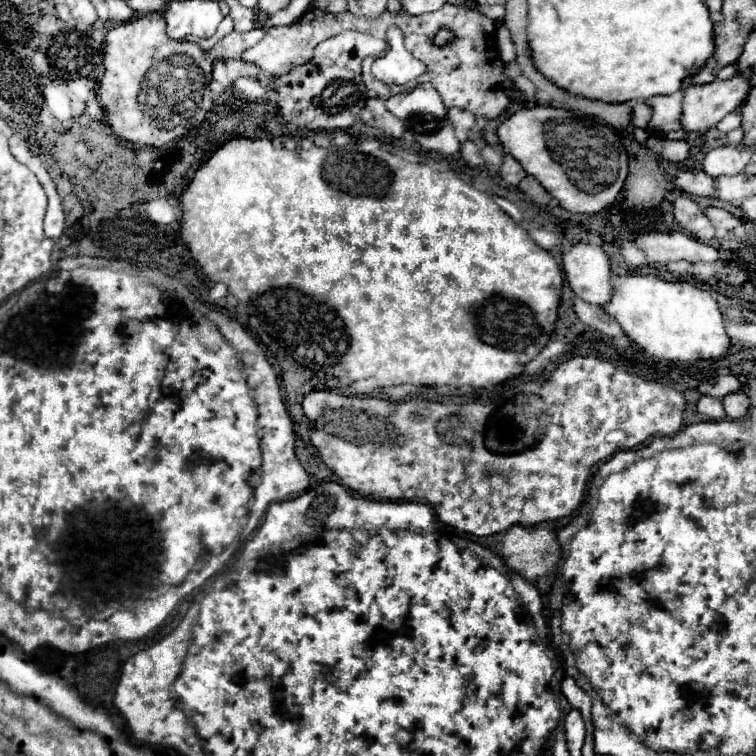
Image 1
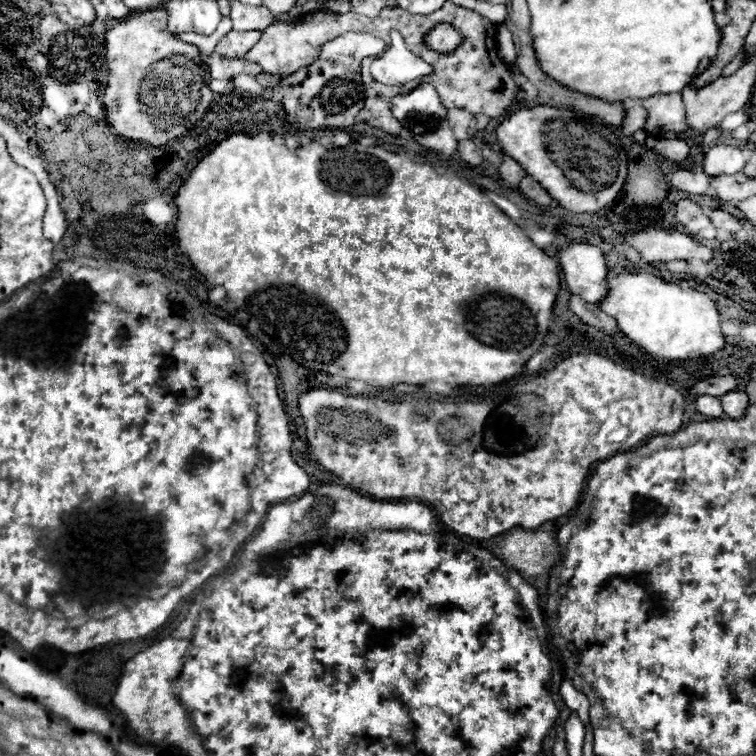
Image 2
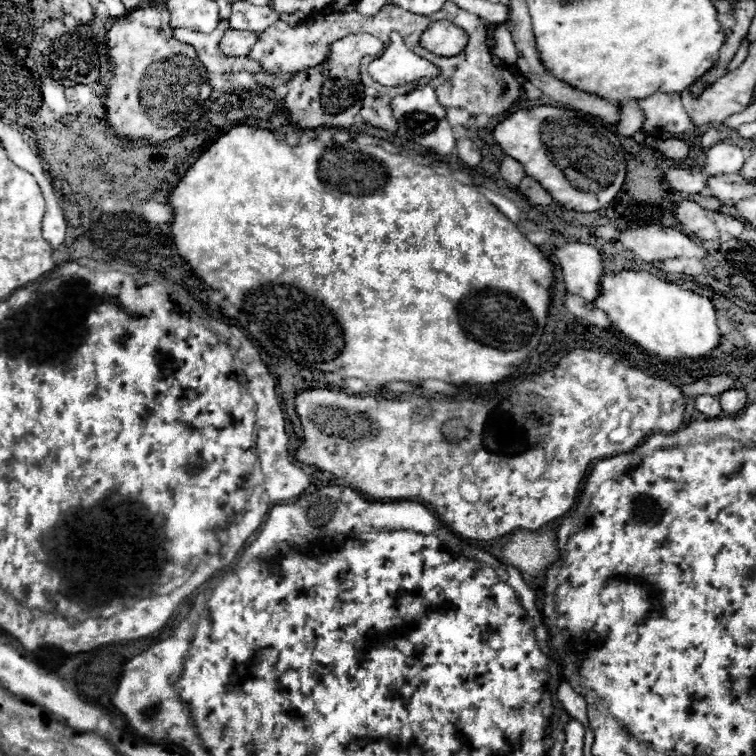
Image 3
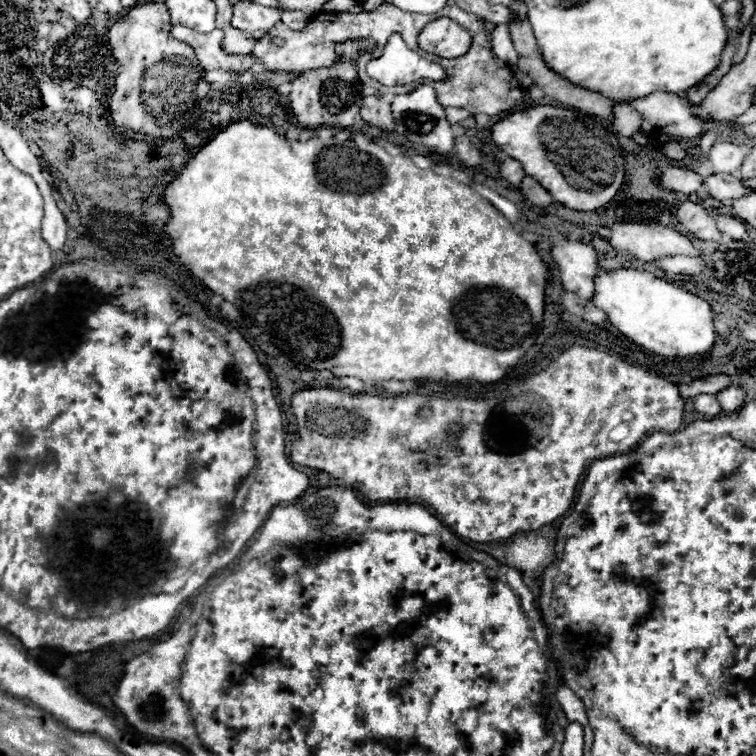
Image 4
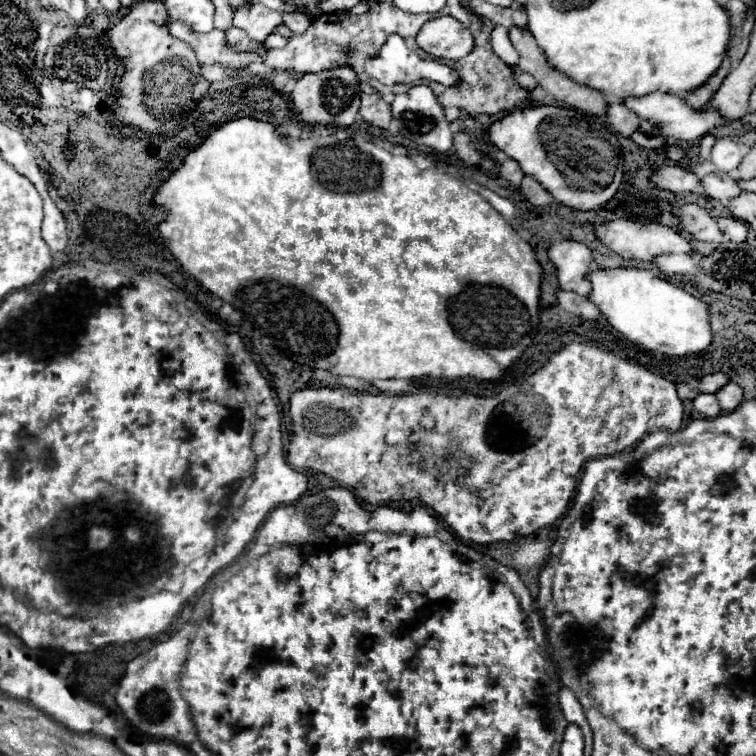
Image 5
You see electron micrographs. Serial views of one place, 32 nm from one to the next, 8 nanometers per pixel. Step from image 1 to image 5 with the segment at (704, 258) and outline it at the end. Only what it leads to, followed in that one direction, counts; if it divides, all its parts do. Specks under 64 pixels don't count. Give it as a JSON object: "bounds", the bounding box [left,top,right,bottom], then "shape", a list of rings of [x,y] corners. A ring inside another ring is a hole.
{"bounds":[596,218,694,260],"shape":[[[616,218],[604,224],[596,224],[596,236],[602,244],[626,260],[652,260],[658,254],[694,254],[694,248],[686,238],[662,224],[638,224],[626,218]]]}

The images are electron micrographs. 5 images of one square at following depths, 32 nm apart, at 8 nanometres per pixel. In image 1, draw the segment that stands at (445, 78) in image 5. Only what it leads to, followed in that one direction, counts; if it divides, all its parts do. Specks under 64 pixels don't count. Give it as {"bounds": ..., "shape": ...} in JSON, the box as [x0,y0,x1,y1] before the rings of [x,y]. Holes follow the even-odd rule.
{"bounds":[372,26,420,84],"shape":[[[398,26],[386,30],[388,52],[372,64],[372,74],[384,84],[406,84],[420,76],[420,62],[404,48],[404,34]]]}

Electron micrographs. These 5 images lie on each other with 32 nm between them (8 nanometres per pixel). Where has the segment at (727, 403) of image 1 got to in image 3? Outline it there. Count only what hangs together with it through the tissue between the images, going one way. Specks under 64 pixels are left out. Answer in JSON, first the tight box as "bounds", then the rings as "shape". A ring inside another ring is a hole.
{"bounds":[720,388,746,414],"shape":[[[732,388],[732,390],[726,390],[724,394],[720,394],[720,406],[726,414],[740,414],[744,408],[746,408],[746,392],[740,390],[740,388]]]}

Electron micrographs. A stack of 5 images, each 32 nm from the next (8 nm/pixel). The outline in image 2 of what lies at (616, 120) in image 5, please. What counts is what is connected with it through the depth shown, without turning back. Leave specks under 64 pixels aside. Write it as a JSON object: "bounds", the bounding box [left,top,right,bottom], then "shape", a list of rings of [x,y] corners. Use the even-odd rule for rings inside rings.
{"bounds":[620,110,646,134],"shape":[[[626,110],[626,122],[620,128],[622,134],[634,134],[636,130],[640,130],[646,124],[646,110]]]}

